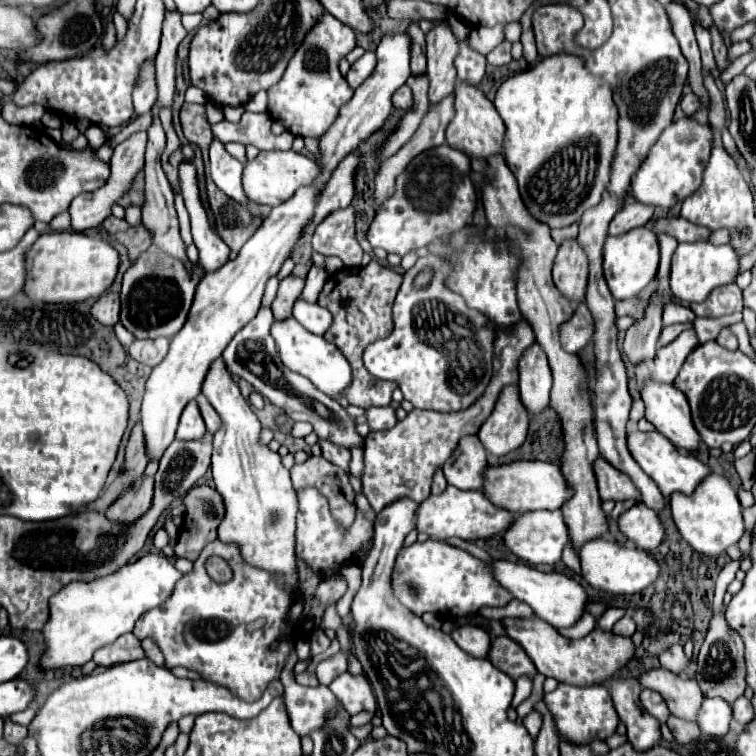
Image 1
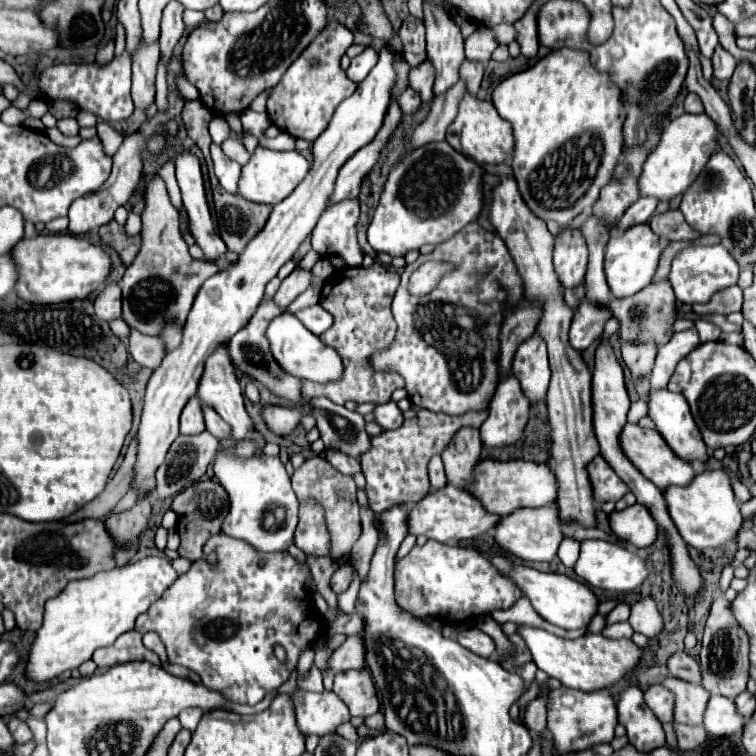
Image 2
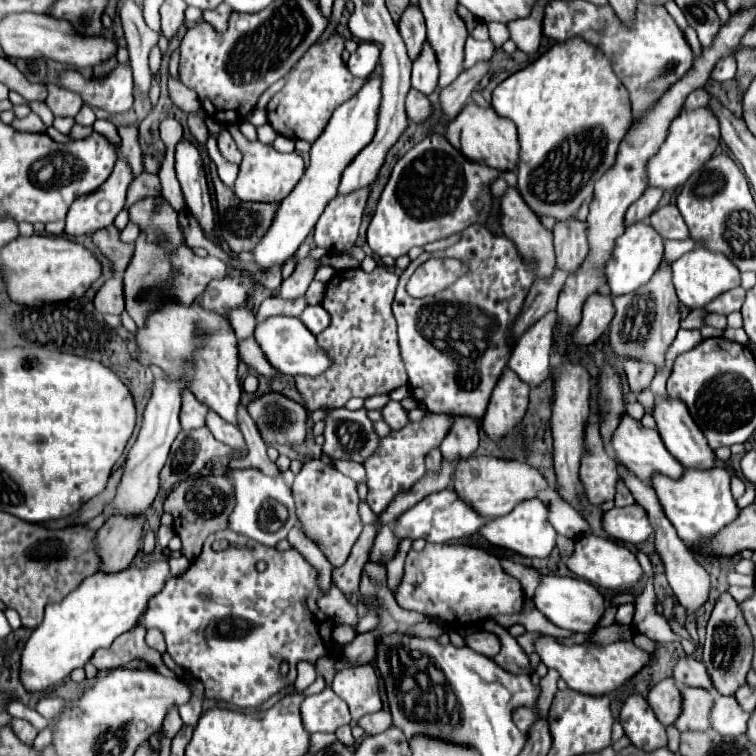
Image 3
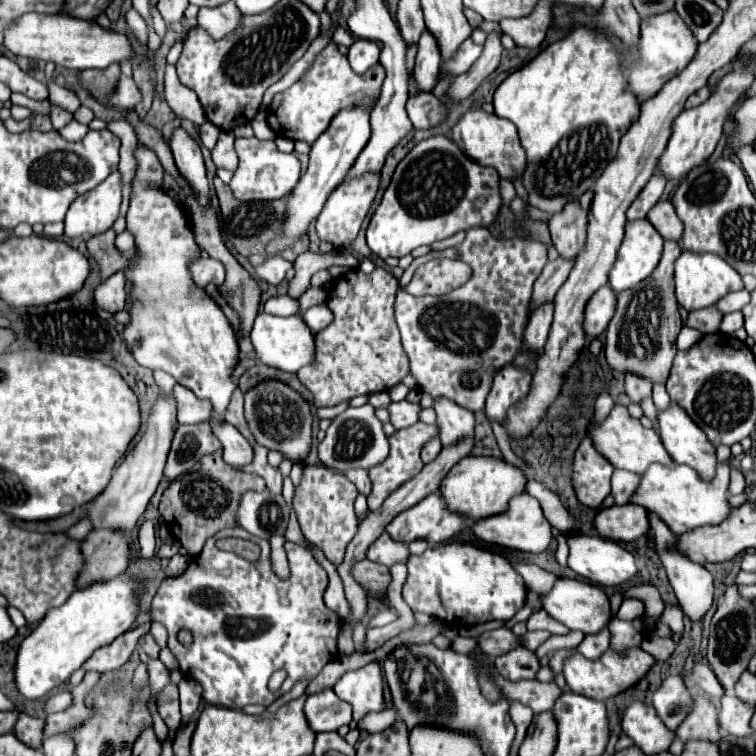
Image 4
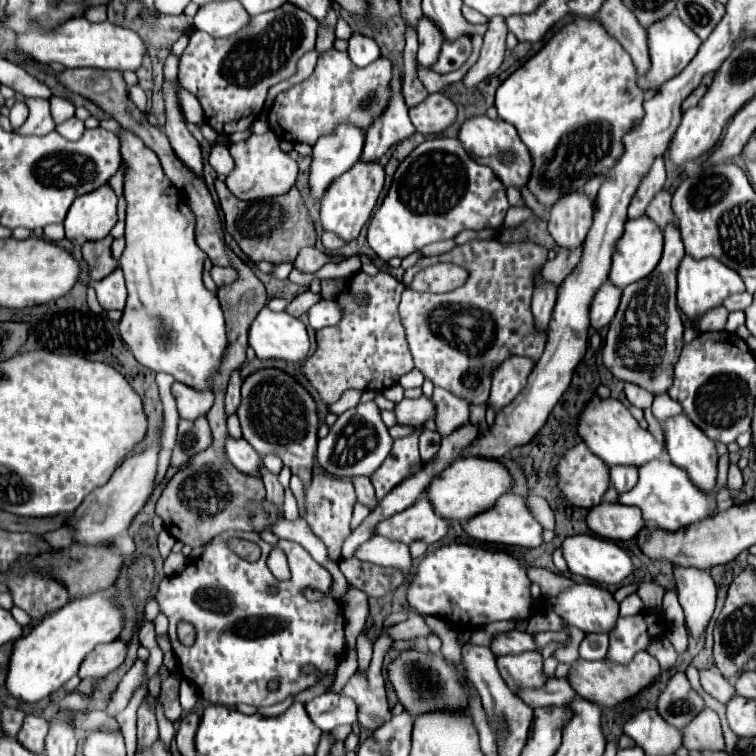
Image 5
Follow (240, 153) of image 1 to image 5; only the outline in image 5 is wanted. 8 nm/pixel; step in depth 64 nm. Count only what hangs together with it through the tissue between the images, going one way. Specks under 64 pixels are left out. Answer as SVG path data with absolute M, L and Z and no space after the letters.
M228 142L226 144L216 144L210 152L210 166L218 172L218 174L226 174L228 170L232 170L232 156L228 152Z

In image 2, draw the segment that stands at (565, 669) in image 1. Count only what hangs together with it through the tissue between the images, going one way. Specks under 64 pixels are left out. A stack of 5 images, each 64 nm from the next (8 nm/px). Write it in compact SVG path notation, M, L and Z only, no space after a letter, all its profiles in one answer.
M520 626L518 634L526 640L534 662L550 678L558 678L566 688L574 690L604 690L614 686L626 672L630 672L642 658L642 650L632 640L608 640L602 634L590 634L582 640L564 640L546 630Z

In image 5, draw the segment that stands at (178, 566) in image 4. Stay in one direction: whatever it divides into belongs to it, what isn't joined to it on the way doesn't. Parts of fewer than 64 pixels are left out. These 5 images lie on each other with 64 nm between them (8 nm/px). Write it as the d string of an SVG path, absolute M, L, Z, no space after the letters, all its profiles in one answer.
M172 552L166 560L164 560L164 572L166 576L172 576L172 574L180 574L188 564L188 558L182 554L182 552Z

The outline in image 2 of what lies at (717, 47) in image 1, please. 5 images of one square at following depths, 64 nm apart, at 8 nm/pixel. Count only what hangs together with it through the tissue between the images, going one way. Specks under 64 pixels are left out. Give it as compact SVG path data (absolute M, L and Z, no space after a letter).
M718 46L712 56L712 66L714 66L714 78L730 80L730 76L734 74L734 68L736 68L736 60L730 52L726 52L722 46Z

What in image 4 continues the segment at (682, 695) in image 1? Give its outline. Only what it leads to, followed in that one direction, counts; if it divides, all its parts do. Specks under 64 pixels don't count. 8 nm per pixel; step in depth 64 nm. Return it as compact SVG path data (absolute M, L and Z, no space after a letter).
M696 696L696 708L690 712L688 720L684 720L684 724L680 724L680 728L676 730L678 738L686 744L688 740L708 740L708 742L720 742L722 738L722 732L720 732L720 726L718 726L718 712L716 708Z

